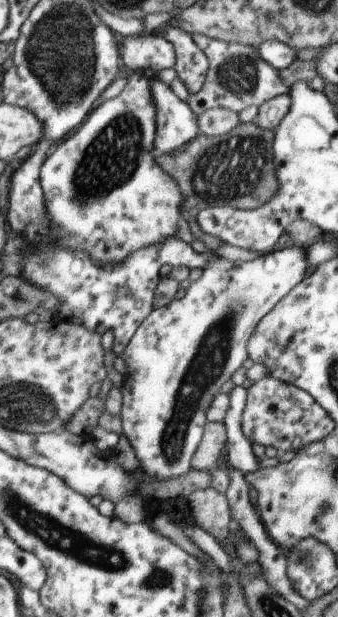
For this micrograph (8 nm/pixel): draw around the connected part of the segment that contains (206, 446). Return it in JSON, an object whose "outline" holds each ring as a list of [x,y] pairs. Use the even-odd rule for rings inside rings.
{"outline":[[[207,423],[203,438],[191,459],[194,470],[208,470],[217,467],[221,452],[227,442],[225,423]]]}

